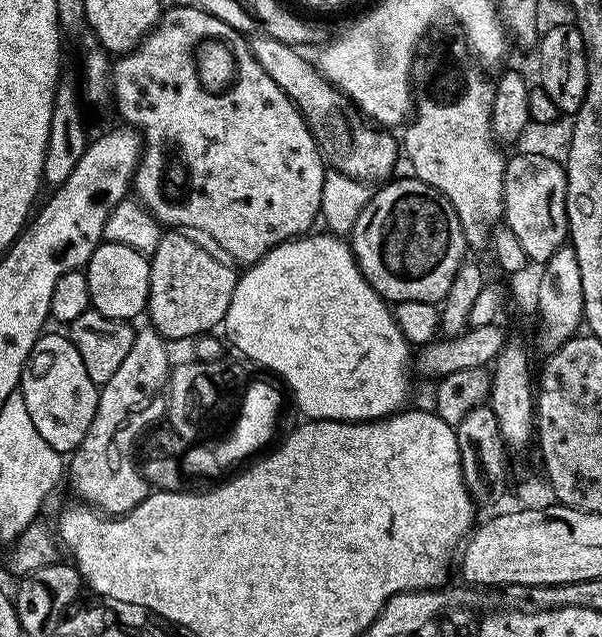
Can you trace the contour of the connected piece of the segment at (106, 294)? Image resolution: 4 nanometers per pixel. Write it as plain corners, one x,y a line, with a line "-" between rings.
106,240
100,242
85,267
91,297
90,309
113,320
135,320
138,314
142,315
147,309
150,267
148,255
129,248
129,244
117,244

